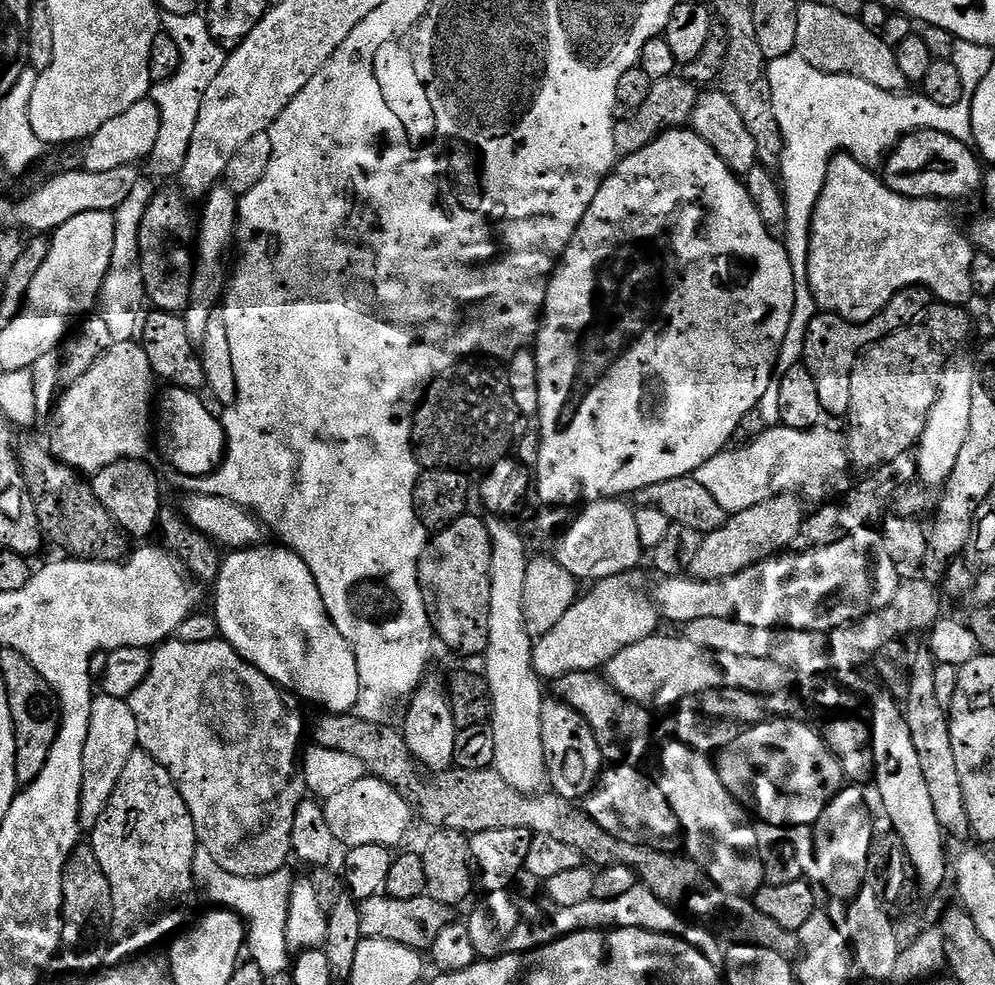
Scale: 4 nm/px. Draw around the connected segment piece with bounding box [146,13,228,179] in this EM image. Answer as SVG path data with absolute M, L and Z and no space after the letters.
M165 13L162 18L162 28L177 43L178 50L182 53L182 62L174 78L152 87L150 99L159 108L160 126L158 141L155 142L154 150L149 156L146 166L150 168L151 173L149 175L155 179L175 179L179 177L183 166L186 164L190 140L194 136L194 127L198 122L205 92L221 74L228 54L210 34L207 17L201 13L188 16Z

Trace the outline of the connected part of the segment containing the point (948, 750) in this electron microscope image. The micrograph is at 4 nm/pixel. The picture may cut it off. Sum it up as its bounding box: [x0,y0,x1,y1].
[902,651,970,836]

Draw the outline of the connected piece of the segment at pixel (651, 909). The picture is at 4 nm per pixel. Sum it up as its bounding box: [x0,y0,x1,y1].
[561,883,725,969]

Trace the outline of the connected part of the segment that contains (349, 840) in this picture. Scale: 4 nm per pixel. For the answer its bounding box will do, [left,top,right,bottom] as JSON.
[323,774,414,849]

